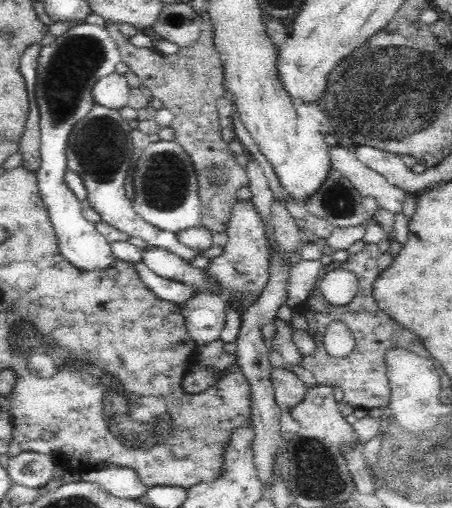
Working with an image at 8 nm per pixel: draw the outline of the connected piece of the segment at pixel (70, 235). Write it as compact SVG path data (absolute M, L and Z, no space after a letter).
M88 23L70 27L52 44L38 45L38 49L34 95L39 109L41 134L41 165L35 172L39 197L53 224L62 256L78 268L106 268L114 258L111 245L96 230L95 224L84 218L81 200L66 181L66 170L69 169L66 150L74 126L94 107L95 84L116 70L120 53L106 28Z

